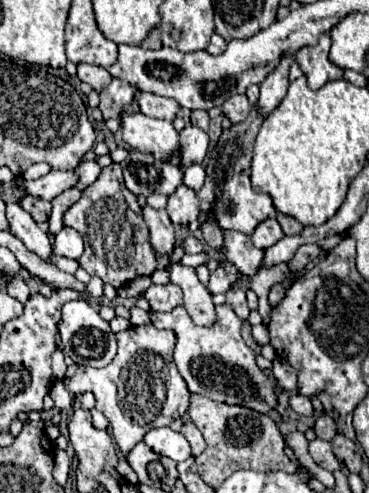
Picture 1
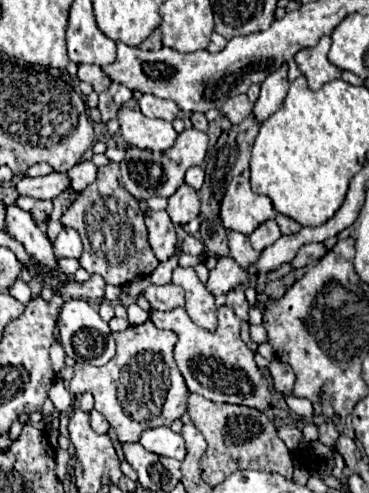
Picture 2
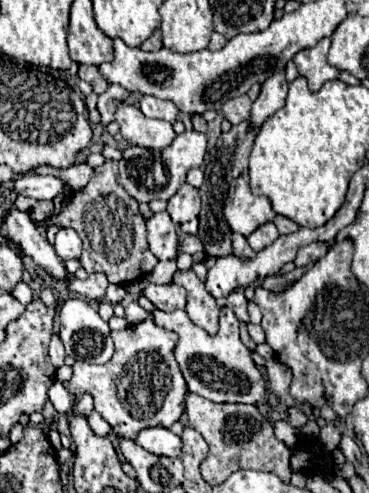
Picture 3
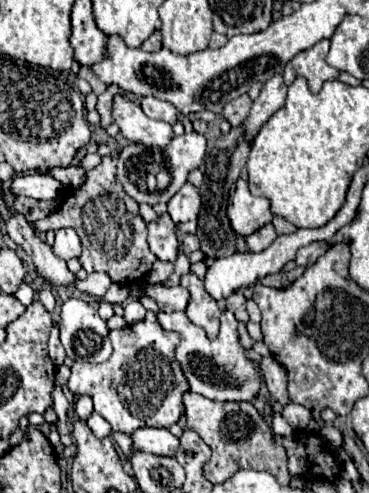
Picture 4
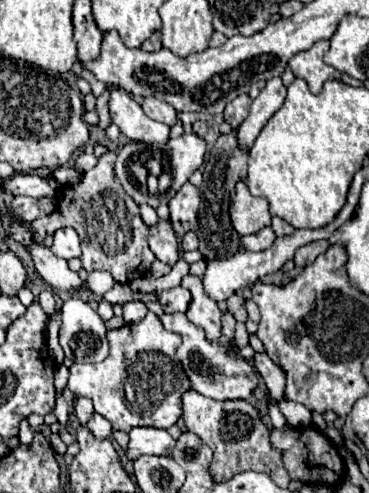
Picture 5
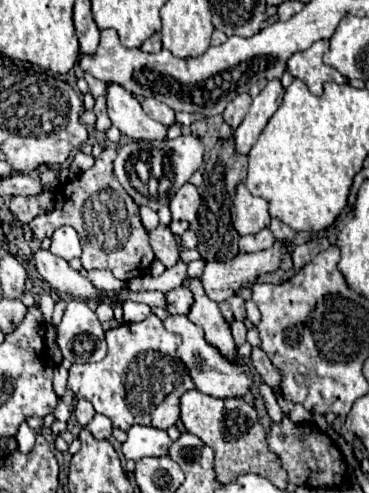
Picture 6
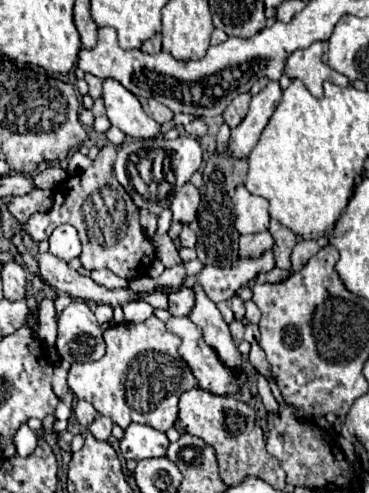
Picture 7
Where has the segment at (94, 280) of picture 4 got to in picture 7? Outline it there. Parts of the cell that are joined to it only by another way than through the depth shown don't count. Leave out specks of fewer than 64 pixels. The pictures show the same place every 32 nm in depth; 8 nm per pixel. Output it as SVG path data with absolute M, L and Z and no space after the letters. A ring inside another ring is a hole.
M92 270L90 278L98 284L106 286L106 288L124 288L124 286L128 286L128 282L120 276L116 276L112 270Z

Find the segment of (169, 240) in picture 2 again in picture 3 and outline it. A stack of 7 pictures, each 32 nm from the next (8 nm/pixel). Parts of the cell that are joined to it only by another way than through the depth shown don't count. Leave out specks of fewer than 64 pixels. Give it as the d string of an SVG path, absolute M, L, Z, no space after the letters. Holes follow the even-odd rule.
M160 212L154 214L154 218L150 218L146 222L148 226L148 244L150 250L160 258L160 260L172 260L174 258L174 248L178 246L178 240L172 238L176 236L176 228L168 216L168 212Z

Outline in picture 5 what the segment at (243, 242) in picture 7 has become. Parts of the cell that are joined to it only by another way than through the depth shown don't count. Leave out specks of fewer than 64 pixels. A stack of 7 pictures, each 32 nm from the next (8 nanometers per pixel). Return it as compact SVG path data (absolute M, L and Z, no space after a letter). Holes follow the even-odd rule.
M266 226L266 228L262 228L262 230L256 232L256 234L242 236L242 238L240 238L240 246L242 246L244 250L248 250L248 252L260 252L260 250L270 248L274 240L276 240L276 236L274 236L272 228Z

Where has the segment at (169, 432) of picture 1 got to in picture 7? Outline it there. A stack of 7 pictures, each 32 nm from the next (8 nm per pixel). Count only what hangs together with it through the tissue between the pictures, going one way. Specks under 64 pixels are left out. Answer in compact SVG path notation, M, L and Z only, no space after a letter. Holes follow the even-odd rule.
M130 424L124 430L124 438L120 440L120 454L126 460L144 460L164 456L168 448L168 438L164 432L158 432L150 426Z

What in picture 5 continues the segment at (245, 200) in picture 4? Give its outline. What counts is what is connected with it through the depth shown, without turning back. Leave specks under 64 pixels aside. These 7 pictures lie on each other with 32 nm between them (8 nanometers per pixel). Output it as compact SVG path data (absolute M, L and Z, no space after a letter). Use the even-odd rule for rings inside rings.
M244 182L236 184L236 196L230 206L230 218L232 218L234 230L240 236L256 234L260 228L270 226L270 220L272 220L268 212L268 200L252 196Z

